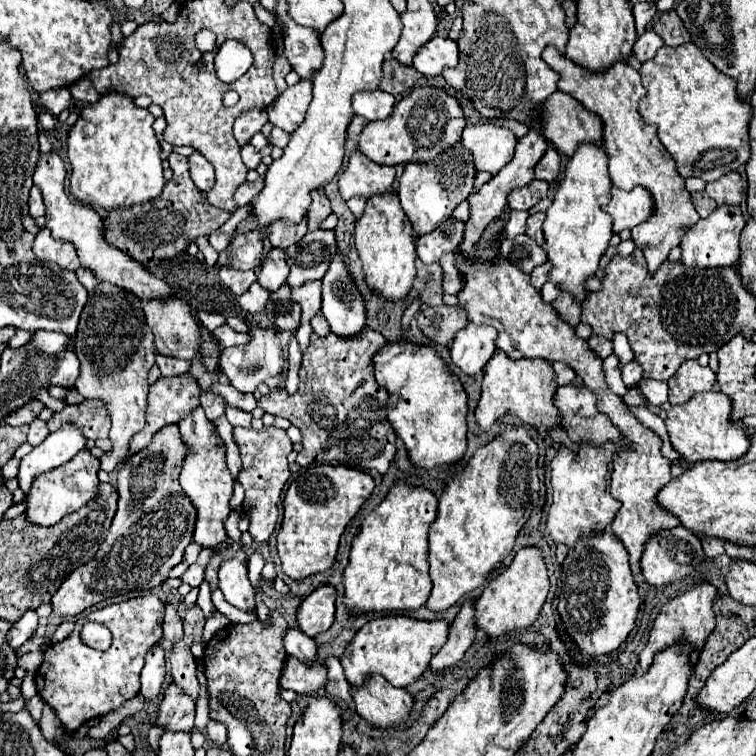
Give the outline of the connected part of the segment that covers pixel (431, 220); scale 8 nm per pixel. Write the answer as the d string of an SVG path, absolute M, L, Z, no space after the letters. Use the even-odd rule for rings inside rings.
M455 143L449 151L439 155L439 159L431 163L411 163L405 167L399 179L399 199L401 207L415 231L415 237L431 233L439 227L439 223L447 221L453 209L473 193L473 177L475 169L471 167L471 155L463 151L461 143Z

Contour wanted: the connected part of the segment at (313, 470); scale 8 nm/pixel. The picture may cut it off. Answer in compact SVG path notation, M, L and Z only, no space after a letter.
M315 465L301 469L285 493L285 517L277 533L277 553L283 573L291 579L305 579L327 571L335 563L339 539L347 523L369 499L373 487L373 477L359 469L349 469L343 465Z

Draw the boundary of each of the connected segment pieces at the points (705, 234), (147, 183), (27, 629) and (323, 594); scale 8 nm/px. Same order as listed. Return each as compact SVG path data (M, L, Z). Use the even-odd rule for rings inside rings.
M717 207L707 219L699 219L681 241L681 263L685 267L737 267L739 265L739 235L745 227L745 217L739 207Z
M105 95L81 109L79 121L69 131L67 157L71 161L69 191L85 205L105 211L143 205L161 195L165 187L161 145L153 131L155 117L135 107L127 95Z
M27 611L11 629L9 629L9 633L7 633L7 643L11 645L11 647L15 647L15 651L27 641L27 639L31 639L31 635L35 633L35 629L37 629L37 615L35 615L35 611Z
M323 585L303 599L297 609L297 623L305 635L315 637L331 627L335 617L335 597L335 587Z

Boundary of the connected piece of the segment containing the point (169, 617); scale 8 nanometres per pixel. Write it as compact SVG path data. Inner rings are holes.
M165 603L165 619L163 619L163 635L171 643L179 643L183 639L183 619L177 615L171 603Z

